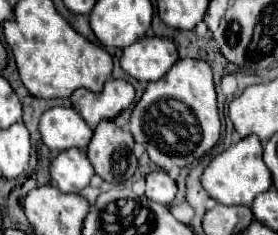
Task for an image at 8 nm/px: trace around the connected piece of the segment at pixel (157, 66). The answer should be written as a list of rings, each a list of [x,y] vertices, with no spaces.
[[[151,36],[127,46],[121,56],[121,68],[139,82],[153,82],[167,74],[167,70],[179,60],[175,42]]]

